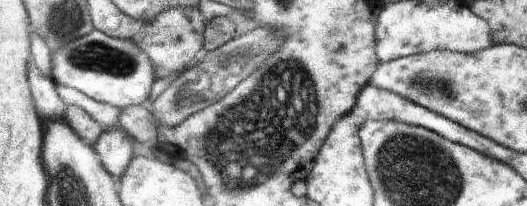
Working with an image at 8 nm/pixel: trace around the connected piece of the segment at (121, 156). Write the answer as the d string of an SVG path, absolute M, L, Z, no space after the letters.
M121 127L103 131L94 145L94 149L100 155L105 169L120 178L126 170L127 164L132 160L133 142Z

